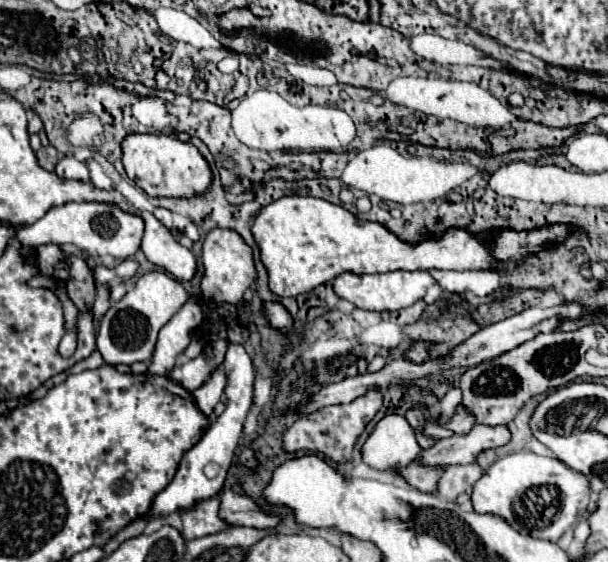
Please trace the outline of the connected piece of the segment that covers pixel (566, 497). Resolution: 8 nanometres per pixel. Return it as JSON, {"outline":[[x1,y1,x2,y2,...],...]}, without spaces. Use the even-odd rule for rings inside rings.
{"outline":[[518,452,496,460,472,486,470,498,474,512,500,516,520,534,556,542,580,518,586,518,590,484,586,476,570,470,556,458,538,456,534,452]]}

